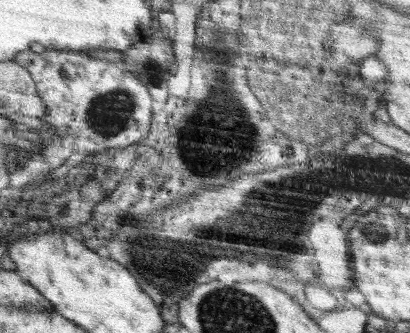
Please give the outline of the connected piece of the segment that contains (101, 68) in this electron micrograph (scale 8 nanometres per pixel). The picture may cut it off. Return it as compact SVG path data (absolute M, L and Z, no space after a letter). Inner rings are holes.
M47 48L43 53L31 50L24 51L16 61L31 70L40 96L44 98L44 102L50 110L46 117L41 118L42 121L50 125L50 128L37 130L42 138L49 142L49 145L45 151L39 149L32 155L32 159L20 169L22 173L30 174L35 179L43 179L46 175L53 176L55 169L64 165L76 152L86 158L106 149L128 147L136 141L142 141L152 131L155 101L150 93L150 88L142 82L140 76L126 72L122 64L94 59L94 57L78 51L55 48Z

